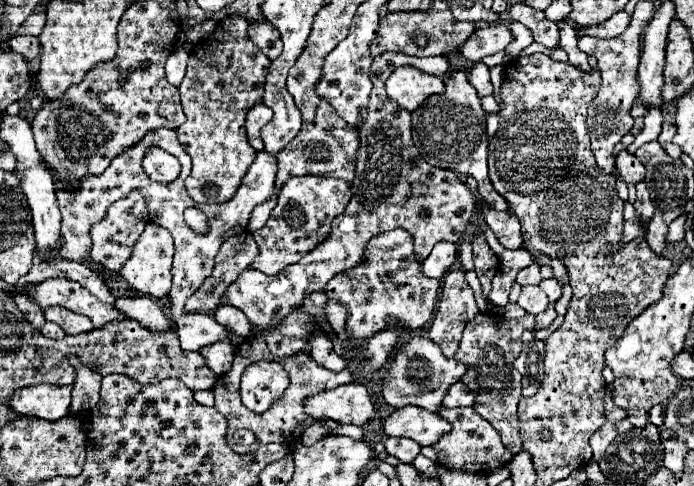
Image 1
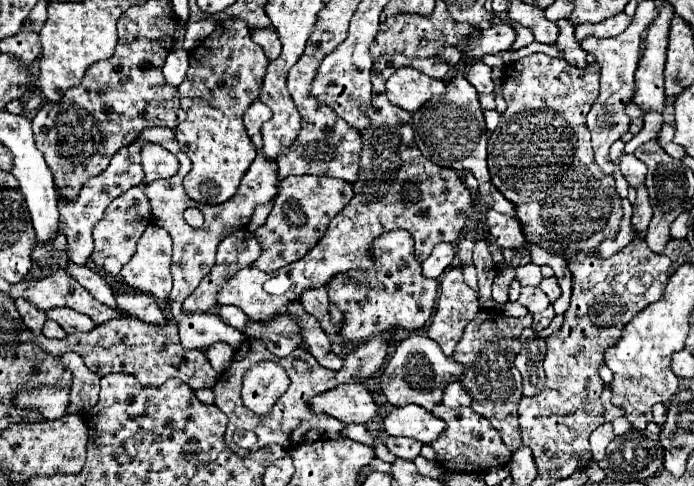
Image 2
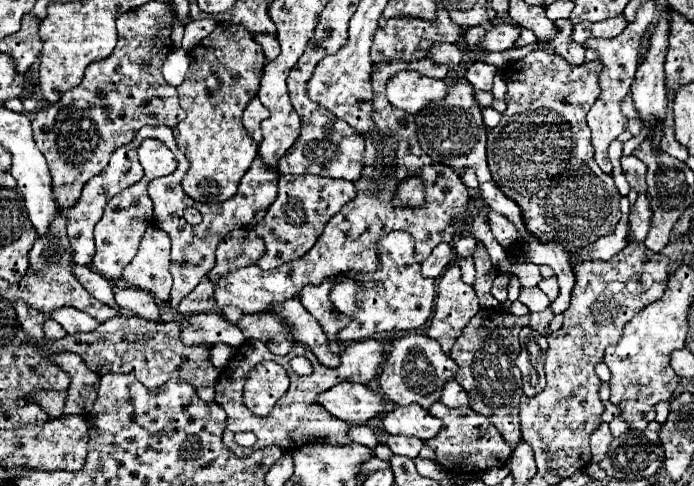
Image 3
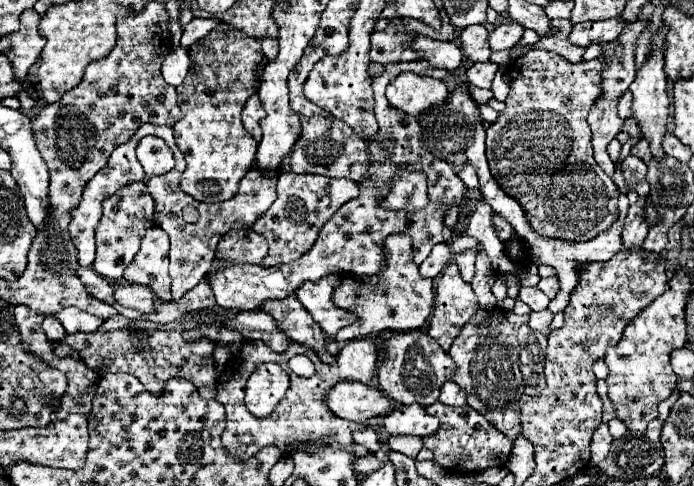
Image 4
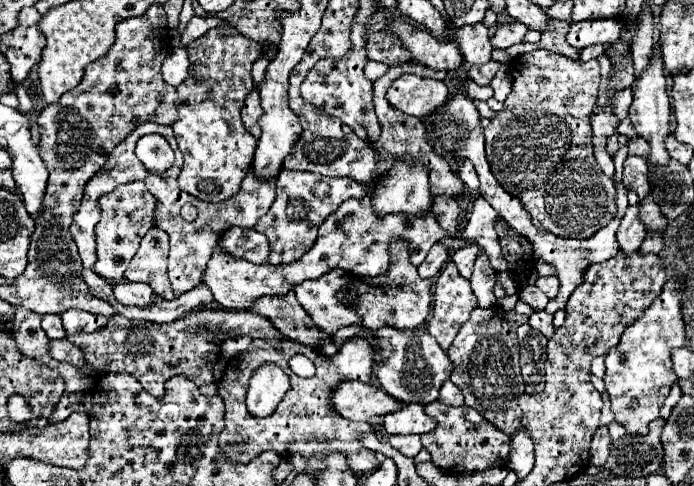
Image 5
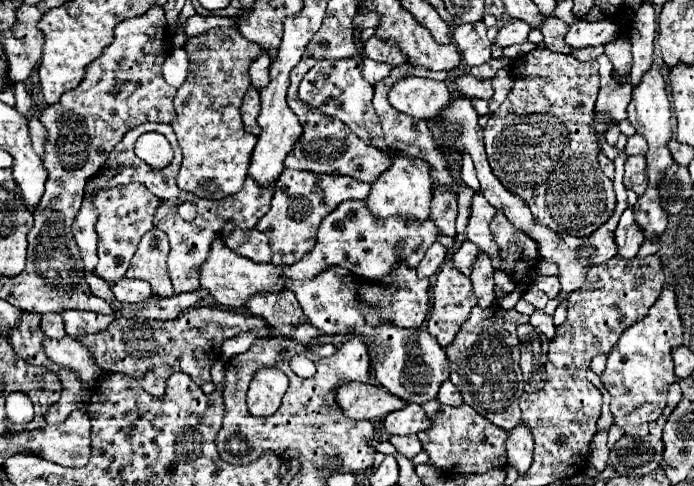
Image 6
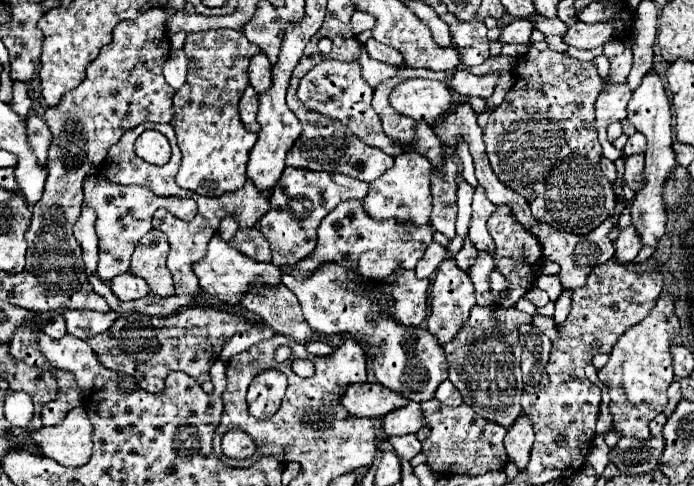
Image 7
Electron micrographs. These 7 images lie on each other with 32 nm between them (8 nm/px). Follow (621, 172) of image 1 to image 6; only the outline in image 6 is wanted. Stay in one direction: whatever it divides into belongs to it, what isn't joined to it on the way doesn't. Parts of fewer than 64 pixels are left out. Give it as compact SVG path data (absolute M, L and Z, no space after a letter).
M628 156L626 172L624 172L624 186L634 190L638 196L644 194L648 188L646 184L646 158L644 156Z

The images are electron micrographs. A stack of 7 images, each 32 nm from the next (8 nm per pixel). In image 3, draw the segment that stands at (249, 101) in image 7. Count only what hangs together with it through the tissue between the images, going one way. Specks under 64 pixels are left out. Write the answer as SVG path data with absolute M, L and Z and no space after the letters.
M254 98L254 100L248 104L248 108L244 110L244 116L242 116L242 120L244 120L244 128L248 130L248 134L252 136L252 140L254 140L256 144L260 144L260 140L262 140L260 122L266 120L268 116L270 116L270 112L262 106L262 102L260 102L258 98Z

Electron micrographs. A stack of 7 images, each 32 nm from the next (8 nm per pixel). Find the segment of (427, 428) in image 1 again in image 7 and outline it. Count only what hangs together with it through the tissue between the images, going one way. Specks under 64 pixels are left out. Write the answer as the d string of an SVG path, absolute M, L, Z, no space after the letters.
M410 402L408 406L386 414L382 422L384 422L384 432L388 436L412 434L412 432L418 432L420 428L426 426L424 414L422 414L422 410L420 410L420 406L416 402Z

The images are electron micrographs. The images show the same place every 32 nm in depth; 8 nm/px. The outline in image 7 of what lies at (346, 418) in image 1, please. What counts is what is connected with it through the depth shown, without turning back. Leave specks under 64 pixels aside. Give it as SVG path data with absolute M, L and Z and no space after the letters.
M368 382L350 384L340 396L340 400L350 416L364 416L364 418L380 418L408 404L408 400L404 400L396 392L390 392L382 384L368 384Z

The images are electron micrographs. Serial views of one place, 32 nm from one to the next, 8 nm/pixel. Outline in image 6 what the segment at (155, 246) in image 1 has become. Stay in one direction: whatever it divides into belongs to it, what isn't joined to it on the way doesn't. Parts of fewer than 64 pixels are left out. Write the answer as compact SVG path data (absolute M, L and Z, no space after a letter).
M152 228L140 240L126 276L134 280L142 278L152 286L154 294L162 298L172 298L174 290L166 270L166 258L168 258L168 236L162 230Z

